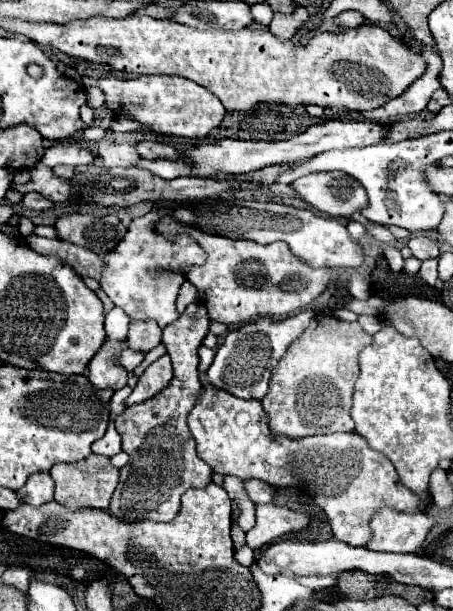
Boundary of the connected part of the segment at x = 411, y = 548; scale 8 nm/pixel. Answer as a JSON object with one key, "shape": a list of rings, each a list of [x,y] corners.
{"shape":[[[382,508],[382,512],[372,520],[374,538],[368,548],[380,552],[418,554],[426,534],[435,523],[434,518],[426,514],[402,514]]]}

